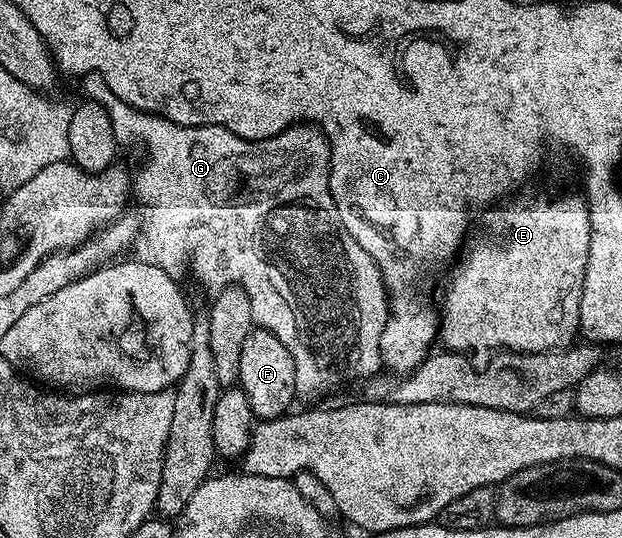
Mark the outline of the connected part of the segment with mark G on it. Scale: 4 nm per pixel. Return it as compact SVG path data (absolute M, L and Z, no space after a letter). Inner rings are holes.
M131 109L126 113L128 114L128 137L136 139L147 150L147 156L144 157L139 172L134 172L133 191L136 196L139 194L139 199L143 202L141 239L142 242L147 242L147 251L151 254L148 256L154 263L163 271L176 277L182 276L183 263L187 263L192 277L208 293L214 293L232 285L243 287L245 293L249 293L249 301L255 318L254 326L265 331L272 331L277 341L281 341L285 349L289 349L293 357L293 365L297 369L295 389L300 396L319 395L322 391L327 391L330 387L345 382L346 379L362 381L370 375L380 374L379 350L381 349L381 333L385 329L389 314L389 292L373 257L369 257L369 253L365 253L365 249L361 249L361 245L353 241L349 229L341 225L341 217L335 208L333 179L329 174L331 144L328 143L327 136L319 130L318 126L292 125L268 139L242 139L229 133L229 129L217 125L186 127L163 119L160 115L147 115L144 111Z

